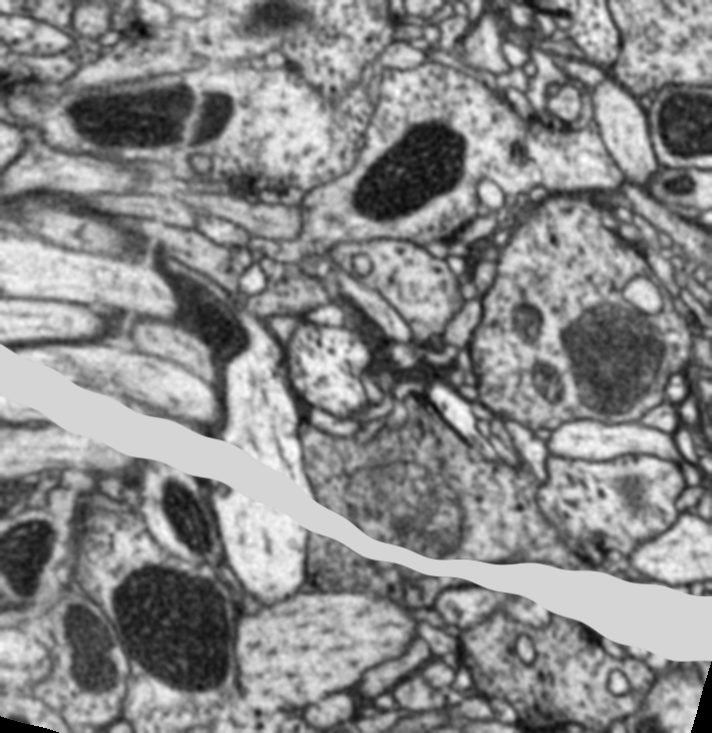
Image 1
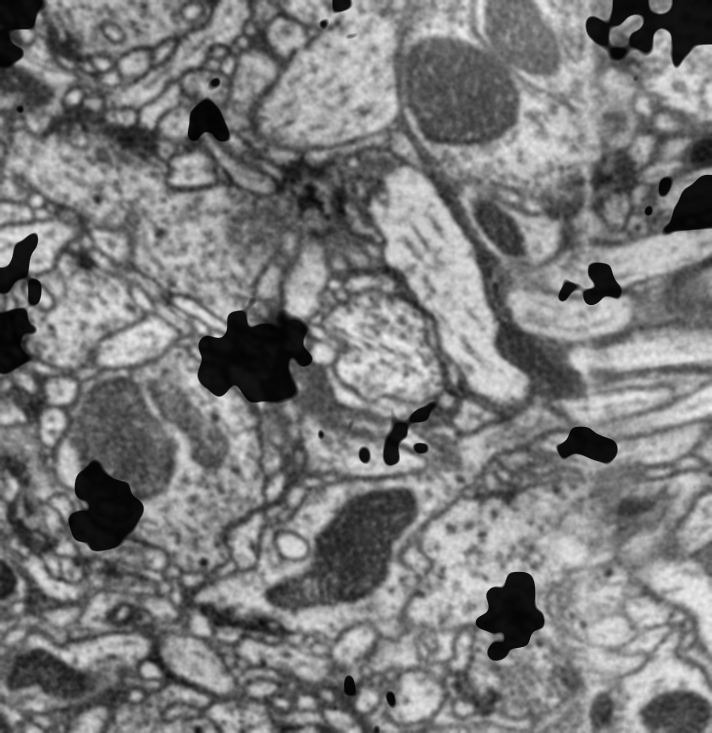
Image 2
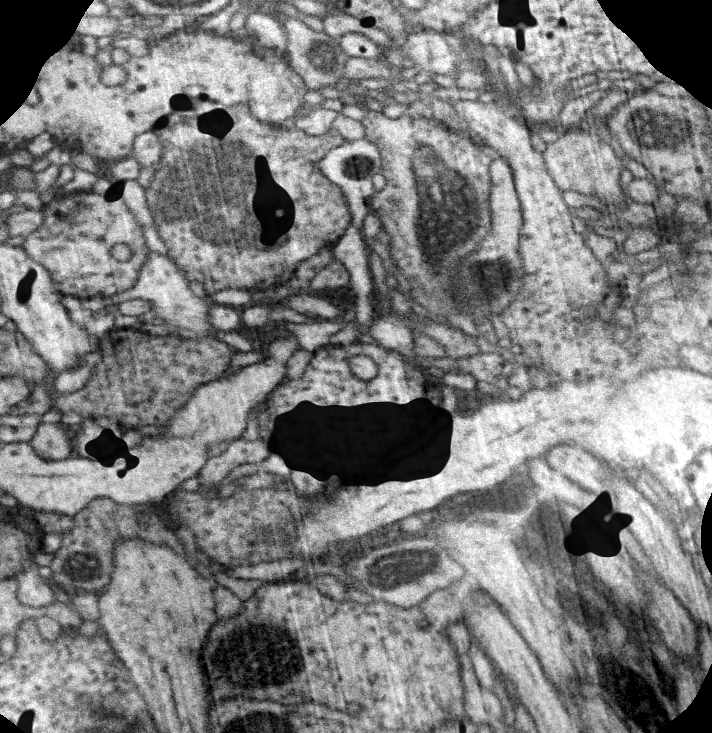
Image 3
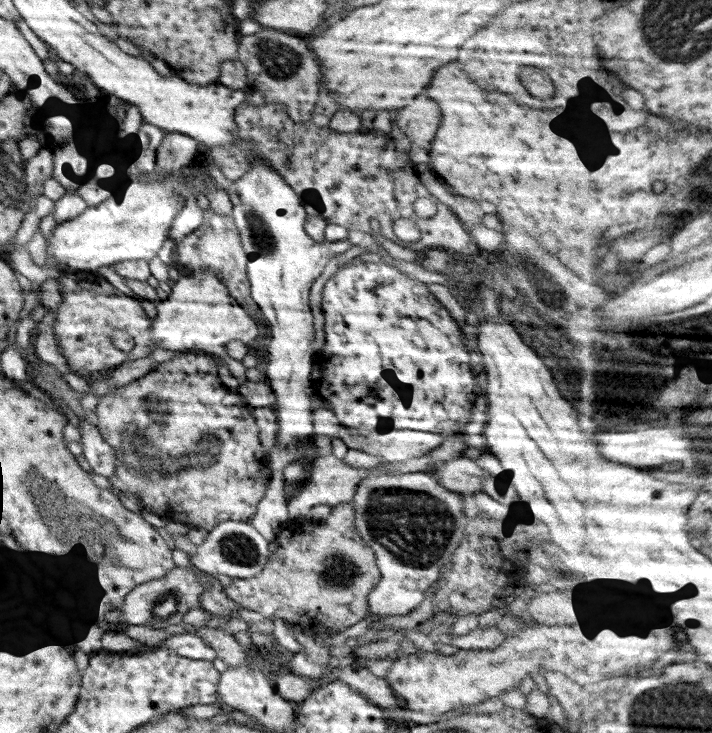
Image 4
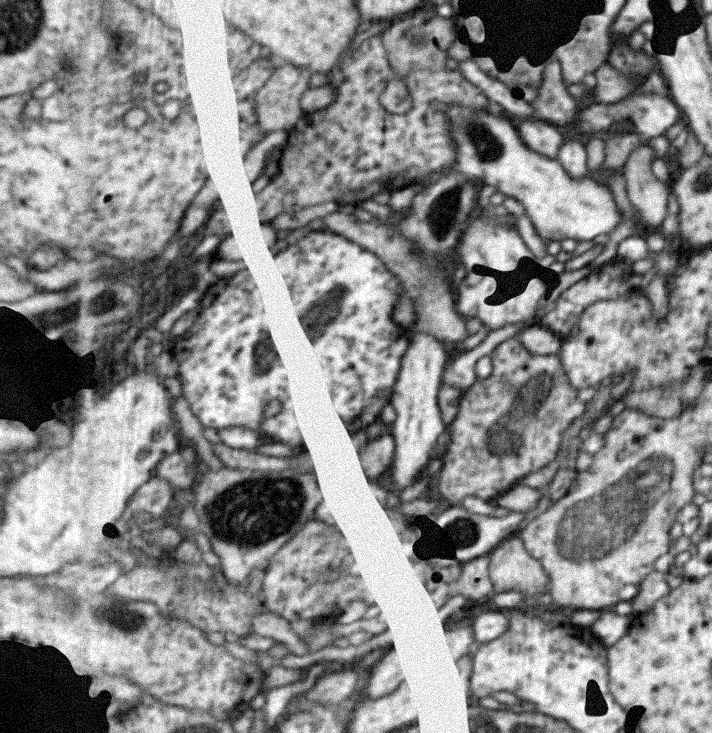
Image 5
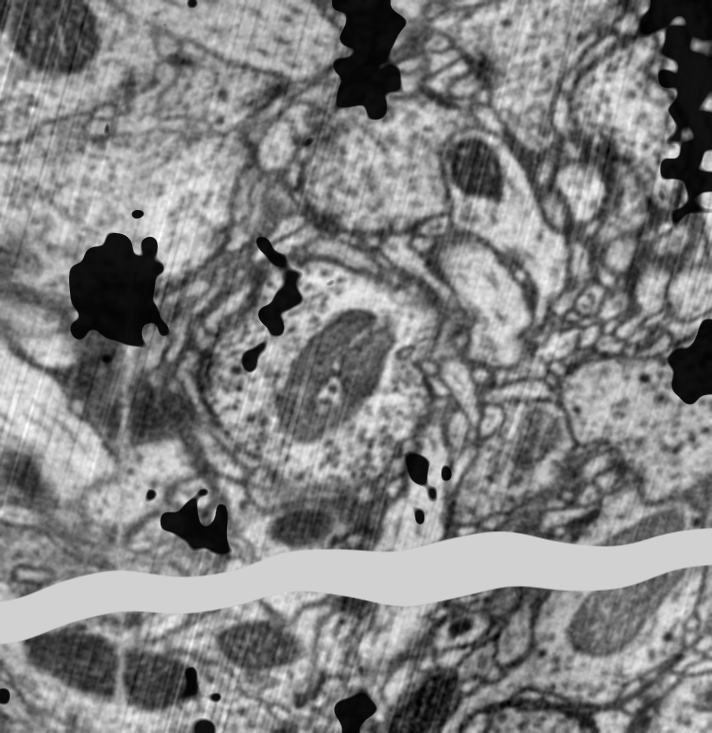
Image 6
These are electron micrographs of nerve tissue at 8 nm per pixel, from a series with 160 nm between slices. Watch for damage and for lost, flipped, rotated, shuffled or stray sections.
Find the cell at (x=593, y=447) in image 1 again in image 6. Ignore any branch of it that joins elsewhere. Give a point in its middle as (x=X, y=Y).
(x=482, y=286)

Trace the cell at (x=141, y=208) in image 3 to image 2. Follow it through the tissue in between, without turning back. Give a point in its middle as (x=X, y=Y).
(x=57, y=392)

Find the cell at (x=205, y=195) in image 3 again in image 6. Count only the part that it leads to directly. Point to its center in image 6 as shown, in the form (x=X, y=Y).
(x=523, y=458)

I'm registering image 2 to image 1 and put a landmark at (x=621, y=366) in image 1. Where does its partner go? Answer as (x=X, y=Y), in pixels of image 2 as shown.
(x=104, y=436)

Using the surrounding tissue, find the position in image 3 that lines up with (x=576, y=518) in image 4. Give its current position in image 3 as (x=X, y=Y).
(x=603, y=395)

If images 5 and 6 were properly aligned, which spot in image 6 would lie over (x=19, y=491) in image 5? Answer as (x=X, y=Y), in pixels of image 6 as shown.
(x=50, y=510)

